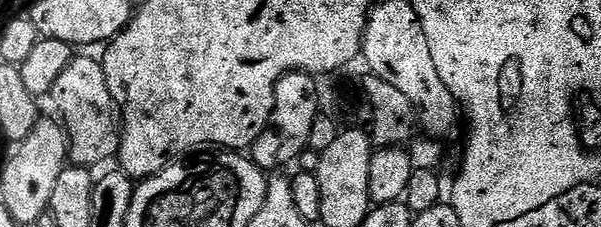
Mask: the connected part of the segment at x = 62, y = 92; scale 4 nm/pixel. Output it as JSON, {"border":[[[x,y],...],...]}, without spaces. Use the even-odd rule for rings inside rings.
{"border":[[[73,58],[62,77],[58,77],[51,98],[56,99],[56,107],[60,110],[58,119],[68,135],[68,154],[75,166],[97,169],[107,159],[117,158],[122,138],[118,130],[118,108],[106,85],[104,64],[99,58]]]}

